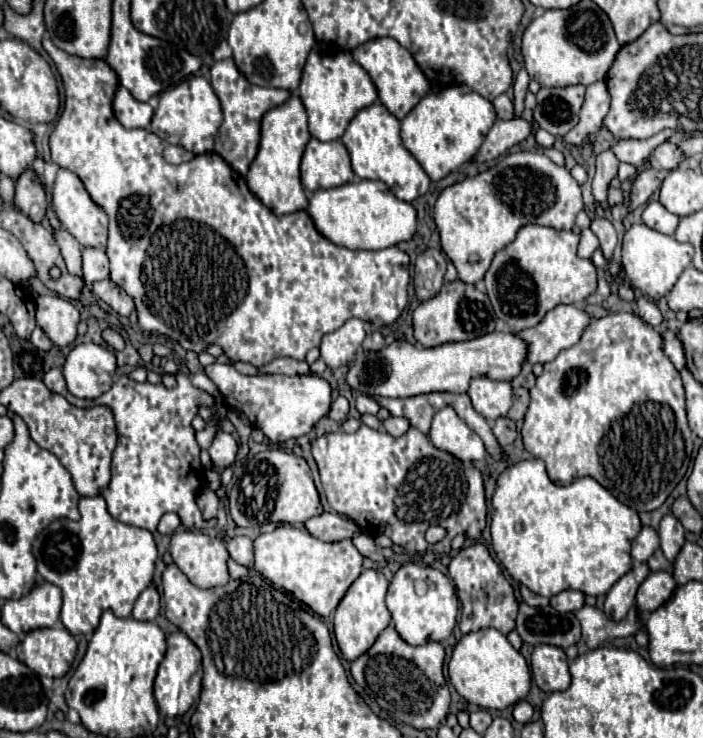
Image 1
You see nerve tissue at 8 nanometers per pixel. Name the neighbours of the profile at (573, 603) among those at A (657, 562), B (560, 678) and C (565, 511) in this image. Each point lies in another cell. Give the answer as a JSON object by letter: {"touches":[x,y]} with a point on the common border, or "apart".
{"A":"apart","B":"apart","C":{"touches":[568,589]}}

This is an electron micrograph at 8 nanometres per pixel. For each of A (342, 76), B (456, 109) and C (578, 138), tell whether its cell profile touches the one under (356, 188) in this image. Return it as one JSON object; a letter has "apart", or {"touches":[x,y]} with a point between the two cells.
{"A":"apart","B":"apart","C":"apart"}

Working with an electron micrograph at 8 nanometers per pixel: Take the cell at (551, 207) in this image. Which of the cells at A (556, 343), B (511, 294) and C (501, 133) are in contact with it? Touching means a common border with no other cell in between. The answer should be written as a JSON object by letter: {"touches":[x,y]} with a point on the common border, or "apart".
{"A":"apart","B":{"touches":[515,238]},"C":{"touches":[503,155]}}

